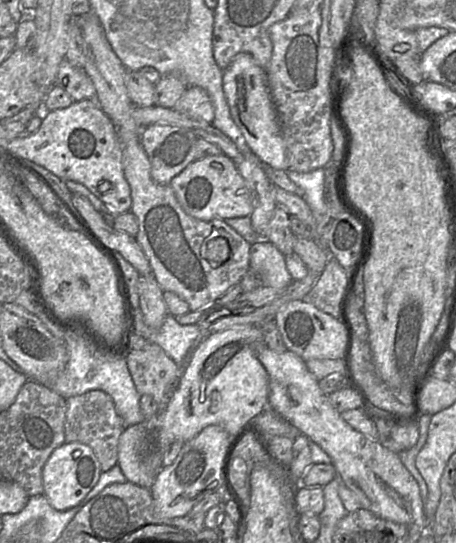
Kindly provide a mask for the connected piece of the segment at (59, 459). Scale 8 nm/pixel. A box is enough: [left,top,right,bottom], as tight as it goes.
[42,442,101,511]

